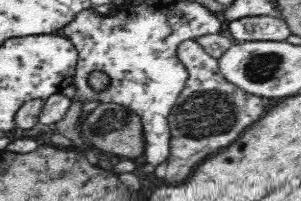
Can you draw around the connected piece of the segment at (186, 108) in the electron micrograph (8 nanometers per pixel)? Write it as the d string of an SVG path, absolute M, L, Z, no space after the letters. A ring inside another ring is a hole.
M185 40L177 48L178 58L187 68L188 78L169 115L170 153L165 179L179 183L189 177L195 165L211 153L225 149L268 109L261 96L247 93L229 82L219 67L218 59L209 56L197 40Z

